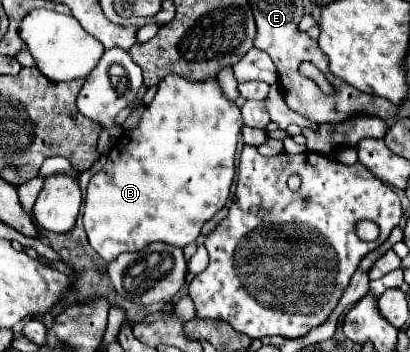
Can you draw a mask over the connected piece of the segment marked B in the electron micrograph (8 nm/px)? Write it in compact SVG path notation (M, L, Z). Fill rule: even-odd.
M168 75L168 77L164 77L158 83L158 91L156 91L154 99L150 101L150 105L144 109L144 113L140 117L140 123L136 125L136 129L132 129L130 133L124 133L114 143L114 147L106 155L106 161L104 161L102 169L88 183L82 221L84 221L84 229L86 229L86 235L88 235L88 241L90 241L92 249L104 261L110 263L120 253L124 253L124 251L142 251L144 247L148 247L154 241L164 241L164 243L176 245L176 247L186 247L188 243L196 241L196 237L200 235L204 223L208 219L212 219L226 205L226 201L228 201L230 185L232 185L232 179L234 179L234 155L236 155L236 145L238 145L238 135L240 135L242 125L244 125L244 121L242 121L242 115L240 115L238 105L232 103L230 99L226 99L226 95L222 93L222 89L218 85L218 79L206 79L204 83L192 83L192 81L182 79L180 75Z

